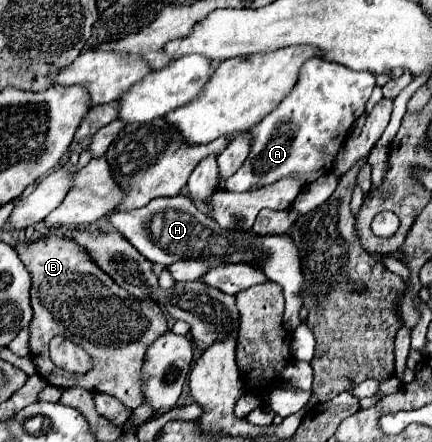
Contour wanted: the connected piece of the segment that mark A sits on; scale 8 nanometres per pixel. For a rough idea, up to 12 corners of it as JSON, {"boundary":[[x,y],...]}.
{"boundary":[[320,57],[248,131],[228,191],[332,169],[376,79]]}

